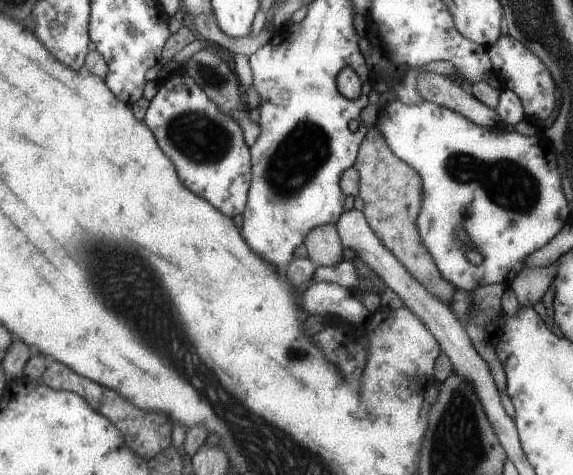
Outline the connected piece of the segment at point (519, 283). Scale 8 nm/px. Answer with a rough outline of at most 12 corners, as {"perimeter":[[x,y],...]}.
{"perimeter":[[557,261],[525,265],[509,283],[519,305],[534,308],[555,278]]}

